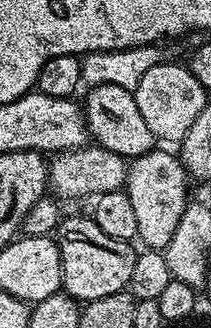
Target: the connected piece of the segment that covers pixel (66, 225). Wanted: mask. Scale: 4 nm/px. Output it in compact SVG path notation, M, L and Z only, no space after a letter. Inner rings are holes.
M81 215L62 218L57 224L55 238L61 258L61 286L64 294L76 299L78 304L99 301L99 297L111 297L111 293L128 288L137 256L133 243L107 237L91 217L84 219Z

